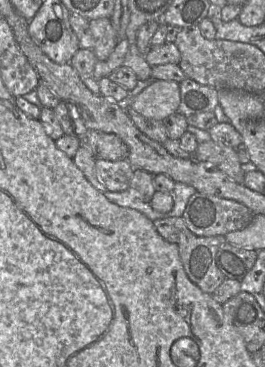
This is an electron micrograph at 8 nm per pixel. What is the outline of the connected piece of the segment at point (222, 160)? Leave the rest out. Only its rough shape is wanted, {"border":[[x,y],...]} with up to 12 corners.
{"border":[[209,140],[193,157],[243,185],[245,172],[235,149]]}

